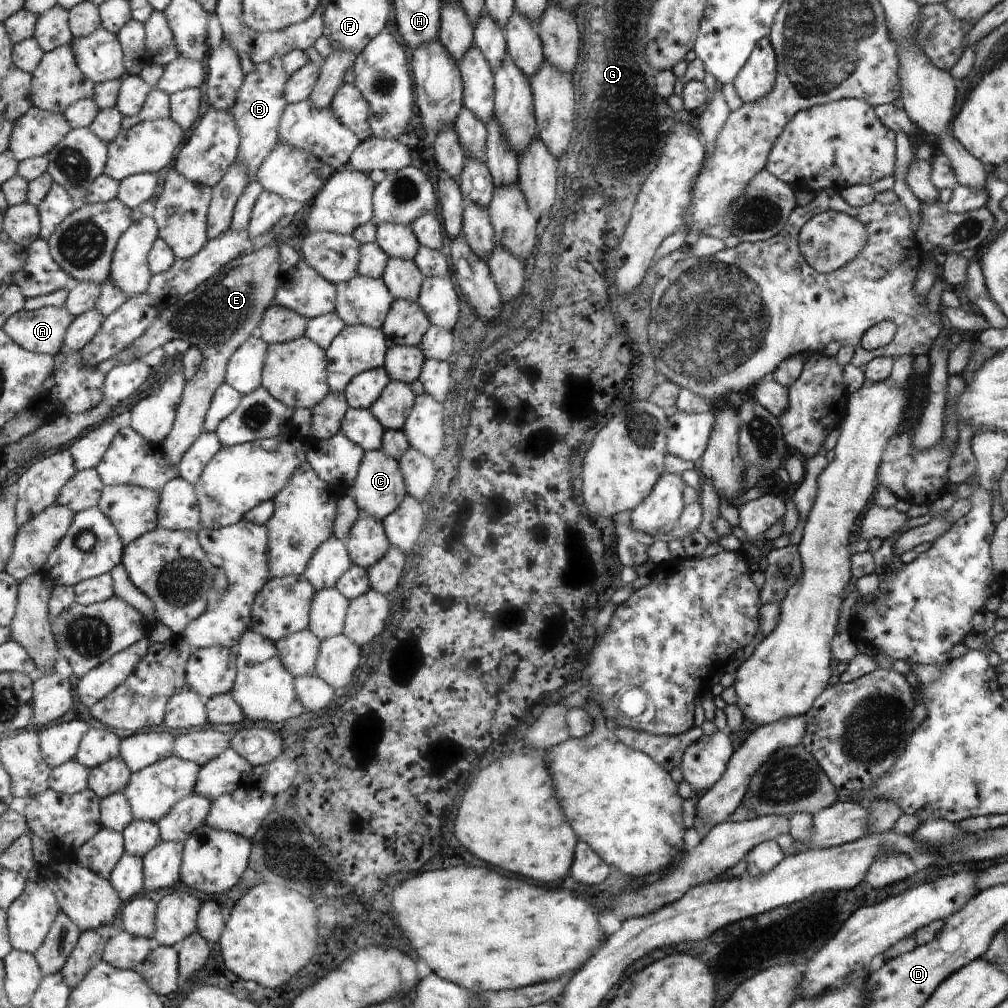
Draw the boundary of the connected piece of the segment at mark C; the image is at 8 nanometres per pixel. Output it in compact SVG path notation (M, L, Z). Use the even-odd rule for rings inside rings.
M382 450L366 452L352 488L359 512L364 511L377 521L383 521L391 512L398 510L400 503L407 496L406 482L399 468L399 461Z

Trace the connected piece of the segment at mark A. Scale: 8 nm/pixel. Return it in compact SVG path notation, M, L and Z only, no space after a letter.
M44 307L37 311L24 308L14 314L3 329L29 351L56 357L64 346L66 333L75 318L66 307Z

